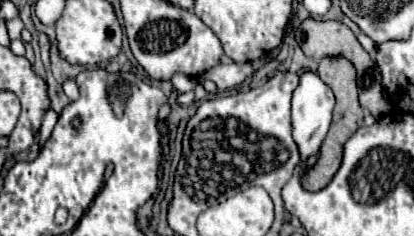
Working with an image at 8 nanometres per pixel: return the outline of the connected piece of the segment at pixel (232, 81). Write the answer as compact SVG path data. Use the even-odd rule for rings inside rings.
M230 63L230 65L216 65L212 69L208 69L206 73L202 73L198 77L198 81L204 81L204 79L210 79L218 85L220 91L226 91L226 89L232 89L232 87L238 87L242 85L252 73L254 73L254 67L252 63Z

